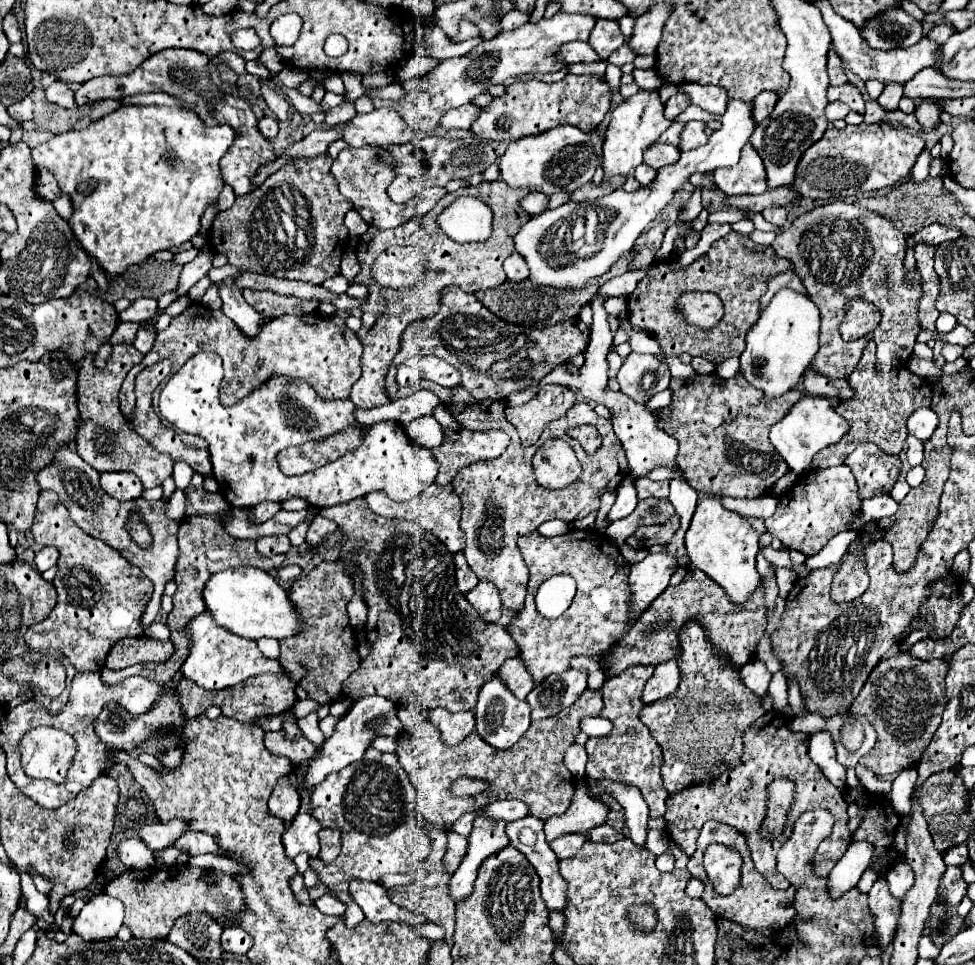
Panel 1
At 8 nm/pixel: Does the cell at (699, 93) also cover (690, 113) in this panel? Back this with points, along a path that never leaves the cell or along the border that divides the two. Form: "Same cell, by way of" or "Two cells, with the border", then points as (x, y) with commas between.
Two cells, with the border (691, 104), (699, 106), (700, 108), (702, 108), (702, 110), (706, 110), (710, 113), (722, 115)

